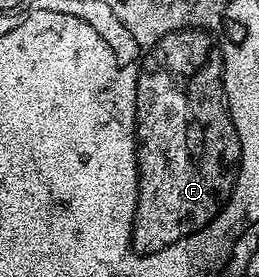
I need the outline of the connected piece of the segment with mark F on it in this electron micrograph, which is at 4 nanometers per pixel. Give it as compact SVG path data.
M180 29L163 35L159 43L141 58L137 71L137 156L143 159L143 221L149 228L149 241L153 247L173 247L185 237L197 233L221 210L221 206L233 194L233 184L237 182L237 167L241 163L241 144L233 121L225 103L225 66L221 64L221 50L211 33L204 29Z

